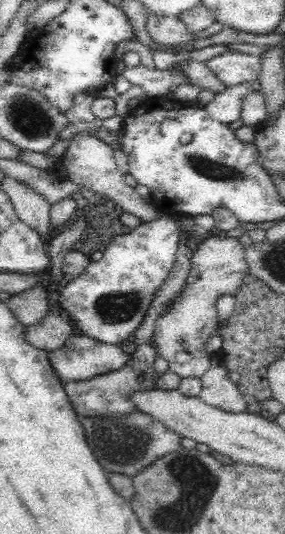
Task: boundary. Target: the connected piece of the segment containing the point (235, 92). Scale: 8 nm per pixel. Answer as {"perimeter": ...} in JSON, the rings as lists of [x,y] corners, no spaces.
{"perimeter":[[[245,81],[218,92],[214,99],[202,108],[208,115],[223,124],[236,120],[245,120],[241,109],[242,103],[252,90],[252,82]]]}

